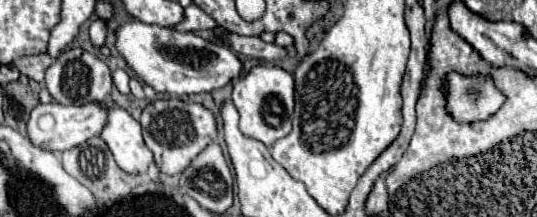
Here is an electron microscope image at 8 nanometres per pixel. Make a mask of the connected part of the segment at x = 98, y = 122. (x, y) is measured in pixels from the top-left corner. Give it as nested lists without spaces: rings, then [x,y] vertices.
[[[57,102],[49,104],[37,104],[27,120],[27,138],[33,146],[39,146],[49,152],[63,152],[73,146],[79,146],[87,142],[93,136],[99,136],[107,122],[107,110],[105,104],[85,104],[85,106],[63,106]]]

